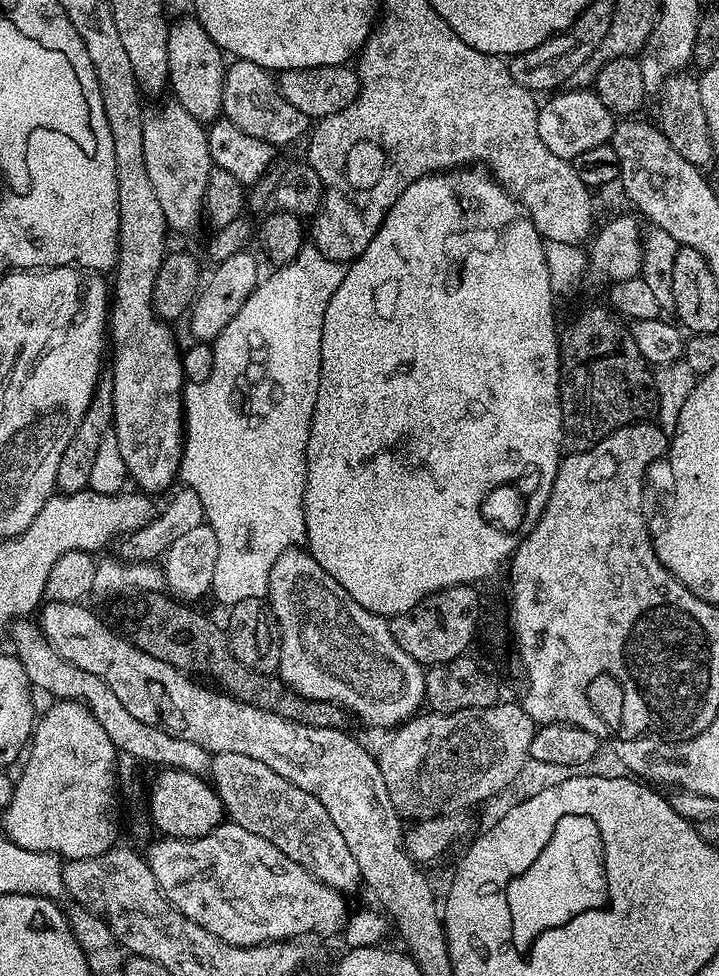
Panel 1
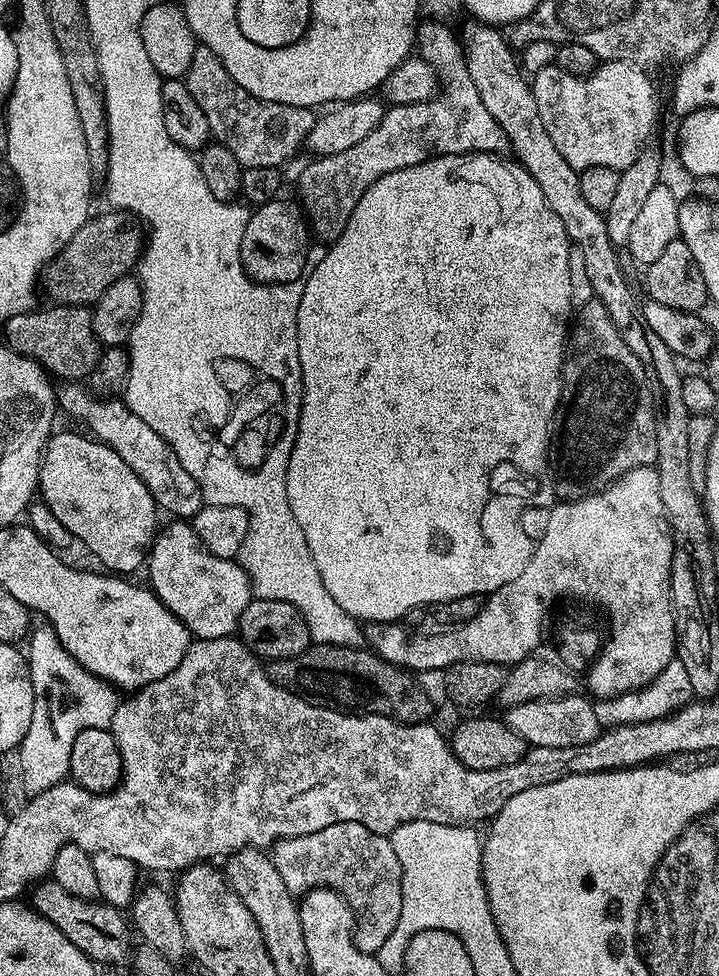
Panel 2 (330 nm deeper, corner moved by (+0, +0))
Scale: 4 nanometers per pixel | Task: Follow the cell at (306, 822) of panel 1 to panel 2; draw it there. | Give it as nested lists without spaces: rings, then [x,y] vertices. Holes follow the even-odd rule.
[[[338,822],[314,834],[302,834],[280,841],[275,845],[271,857],[278,874],[282,874],[282,882],[286,882],[292,893],[303,894],[314,888],[332,888],[348,899],[348,905],[356,916],[356,944],[362,951],[374,954],[385,945],[386,938],[394,934],[394,926],[398,926],[398,918],[402,918],[402,862],[398,862],[398,854],[394,854],[394,846],[387,835],[371,832],[358,822]]]

